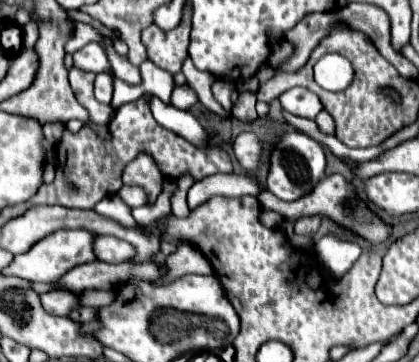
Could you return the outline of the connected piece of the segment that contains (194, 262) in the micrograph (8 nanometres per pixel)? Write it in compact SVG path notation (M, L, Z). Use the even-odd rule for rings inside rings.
M180 245L178 251L174 255L170 255L166 259L168 263L168 275L157 279L154 284L161 285L169 283L172 279L178 279L186 273L200 273L200 275L214 275L214 271L210 269L210 263L202 257L202 253L198 253L198 249L194 249L192 245Z

